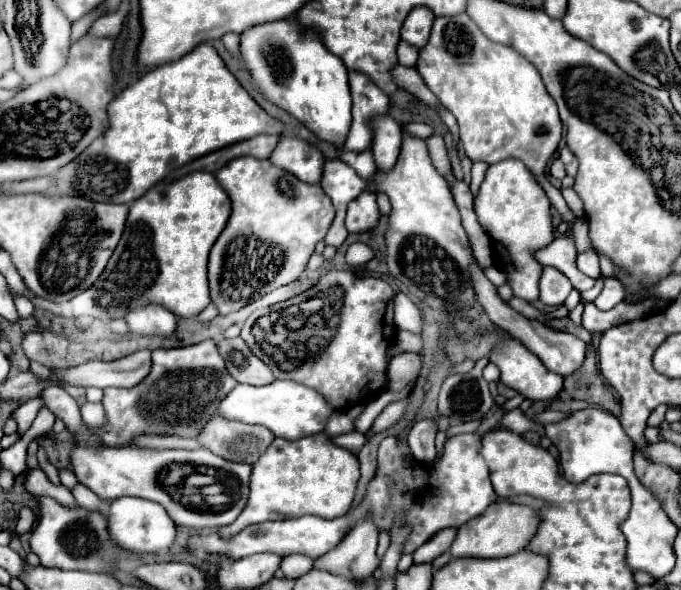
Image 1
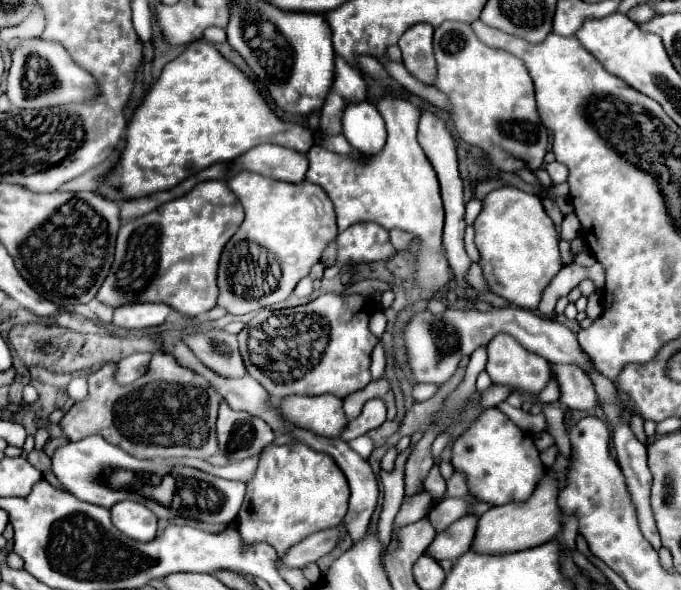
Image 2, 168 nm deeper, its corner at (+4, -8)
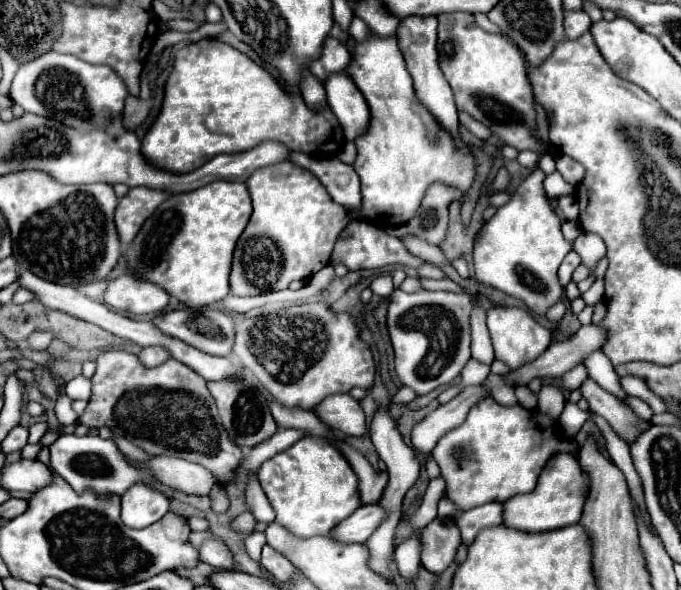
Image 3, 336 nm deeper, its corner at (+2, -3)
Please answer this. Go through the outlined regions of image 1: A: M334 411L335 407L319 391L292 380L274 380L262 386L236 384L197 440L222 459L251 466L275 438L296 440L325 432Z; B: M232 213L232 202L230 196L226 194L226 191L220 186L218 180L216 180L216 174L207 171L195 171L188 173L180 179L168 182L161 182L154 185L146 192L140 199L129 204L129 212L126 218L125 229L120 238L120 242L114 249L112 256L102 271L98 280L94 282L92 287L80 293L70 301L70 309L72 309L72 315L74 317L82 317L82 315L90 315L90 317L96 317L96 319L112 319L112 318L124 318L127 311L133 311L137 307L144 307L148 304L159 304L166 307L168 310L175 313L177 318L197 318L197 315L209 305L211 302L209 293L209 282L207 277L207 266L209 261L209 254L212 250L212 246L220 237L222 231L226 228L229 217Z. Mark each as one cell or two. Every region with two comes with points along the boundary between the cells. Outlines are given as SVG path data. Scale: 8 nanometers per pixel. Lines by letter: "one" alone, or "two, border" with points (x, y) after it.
A: two, border (217, 414), (230, 419), (261, 424), (275, 437)
B: one

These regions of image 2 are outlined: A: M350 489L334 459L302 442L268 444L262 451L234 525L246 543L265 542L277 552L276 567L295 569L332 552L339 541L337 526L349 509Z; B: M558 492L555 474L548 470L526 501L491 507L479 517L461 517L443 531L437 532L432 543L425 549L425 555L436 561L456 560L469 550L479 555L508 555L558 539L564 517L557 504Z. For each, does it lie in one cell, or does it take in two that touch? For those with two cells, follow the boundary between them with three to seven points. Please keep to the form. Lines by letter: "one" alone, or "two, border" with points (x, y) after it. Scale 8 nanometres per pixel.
A: two, border (336, 528), (327, 528), (309, 534), (277, 556)
B: two, border (478, 517), (469, 546), (470, 549)

